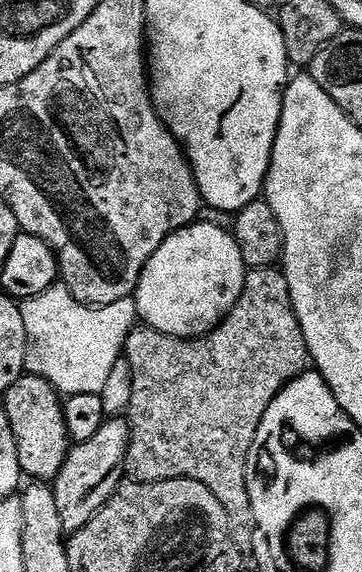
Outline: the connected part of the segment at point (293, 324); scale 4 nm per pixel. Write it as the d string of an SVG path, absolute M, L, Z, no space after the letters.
M272 267L250 270L245 279L245 287L239 302L232 307L231 312L224 317L222 323L211 330L210 333L205 334L204 337L188 339L186 337L165 335L161 331L146 327L132 329L131 334L127 336L125 360L129 363L131 378L133 379L133 393L129 410L131 438L129 439L129 451L127 452L127 464L125 466L126 476L137 481L193 479L197 483L205 483L205 487L209 487L209 491L213 491L213 495L217 495L221 507L225 507L225 515L229 519L229 527L231 528L231 538L239 548L239 552L244 555L254 554L253 531L255 530L255 520L253 519L253 507L249 503L249 487L247 486L249 451L253 447L257 427L261 427L261 419L265 419L265 411L269 411L269 403L273 403L273 399L277 399L279 392L290 381L297 379L301 374L308 372L309 369L309 354L305 343L305 335L301 331L301 323L295 314L295 308L289 295L289 283L285 279L282 268Z

